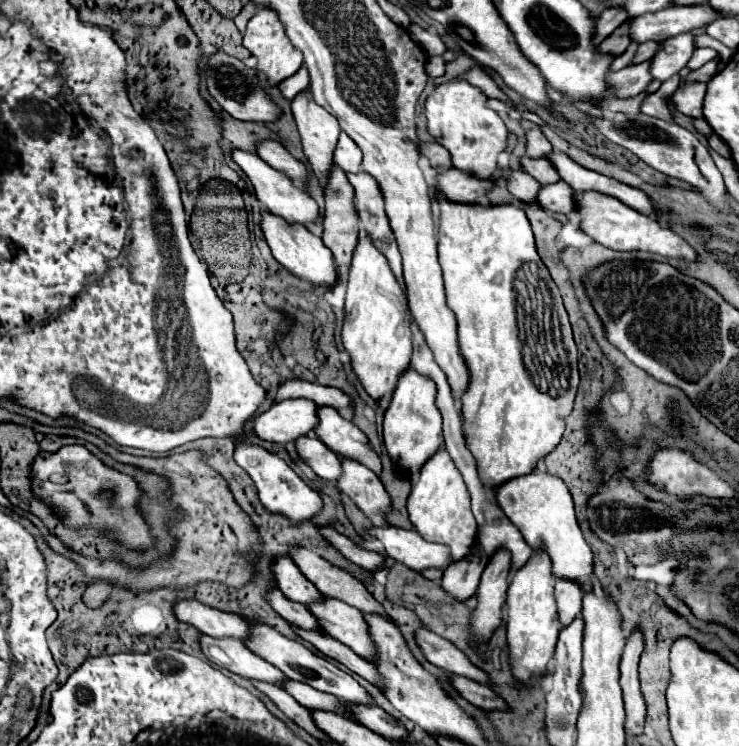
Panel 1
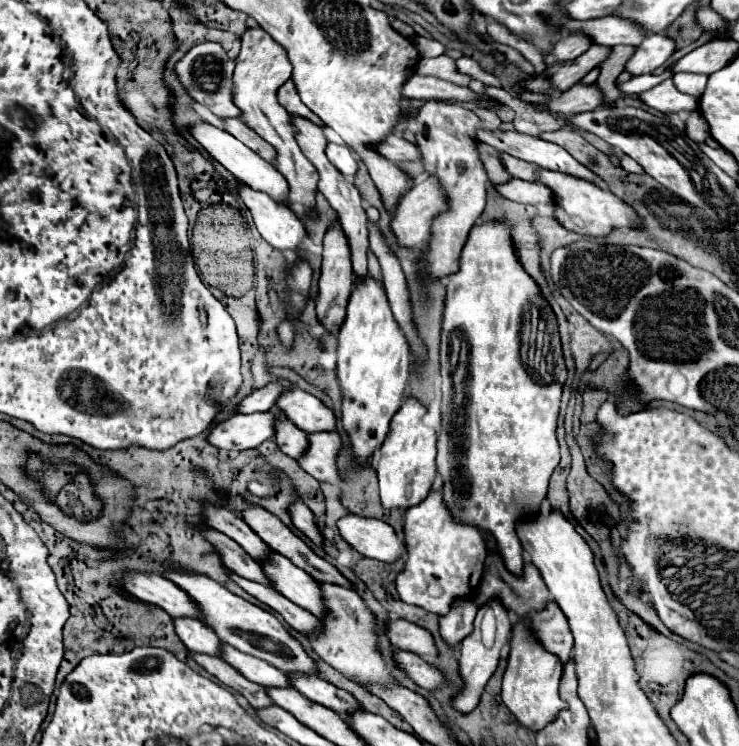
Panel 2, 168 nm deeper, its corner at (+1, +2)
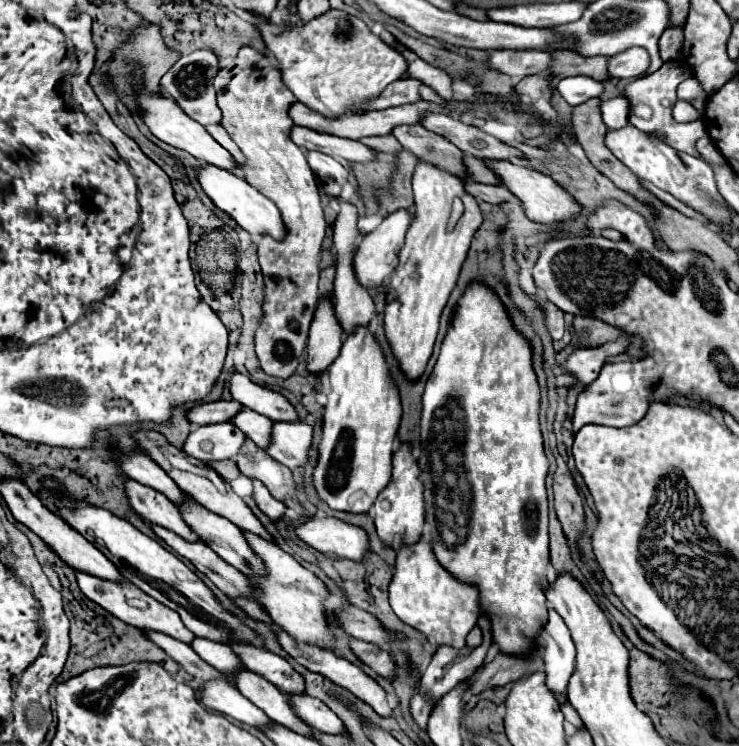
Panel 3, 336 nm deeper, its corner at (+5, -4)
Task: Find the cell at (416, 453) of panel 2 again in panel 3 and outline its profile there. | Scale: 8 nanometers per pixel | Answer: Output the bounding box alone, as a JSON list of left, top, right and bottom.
[373,444,425,548]

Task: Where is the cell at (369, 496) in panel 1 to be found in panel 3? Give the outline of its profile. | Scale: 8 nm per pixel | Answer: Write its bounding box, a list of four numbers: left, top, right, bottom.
[265,422,313,468]

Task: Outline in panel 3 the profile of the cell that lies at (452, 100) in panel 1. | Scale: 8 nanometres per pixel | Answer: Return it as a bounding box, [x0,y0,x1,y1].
[385,162,481,382]

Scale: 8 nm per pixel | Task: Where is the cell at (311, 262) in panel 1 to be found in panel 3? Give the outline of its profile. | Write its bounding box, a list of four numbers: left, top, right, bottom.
[195,164,285,240]

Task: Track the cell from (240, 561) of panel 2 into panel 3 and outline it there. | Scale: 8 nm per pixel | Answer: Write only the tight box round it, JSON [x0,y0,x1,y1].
[123,478,197,542]

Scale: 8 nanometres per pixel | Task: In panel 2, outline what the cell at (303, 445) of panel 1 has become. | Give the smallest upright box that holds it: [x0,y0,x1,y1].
[275,420,309,460]

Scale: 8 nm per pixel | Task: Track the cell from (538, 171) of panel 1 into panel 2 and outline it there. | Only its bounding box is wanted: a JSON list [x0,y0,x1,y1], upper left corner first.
[501,154,539,180]

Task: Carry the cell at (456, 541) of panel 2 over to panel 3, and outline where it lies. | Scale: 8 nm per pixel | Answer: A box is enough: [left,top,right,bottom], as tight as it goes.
[389,540,479,648]

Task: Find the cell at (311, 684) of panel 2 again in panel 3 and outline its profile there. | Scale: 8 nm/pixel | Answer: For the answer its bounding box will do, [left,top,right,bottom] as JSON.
[229,640,303,694]

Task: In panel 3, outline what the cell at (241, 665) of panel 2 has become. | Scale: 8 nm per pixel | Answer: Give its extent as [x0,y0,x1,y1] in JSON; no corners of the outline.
[191,638,241,684]

